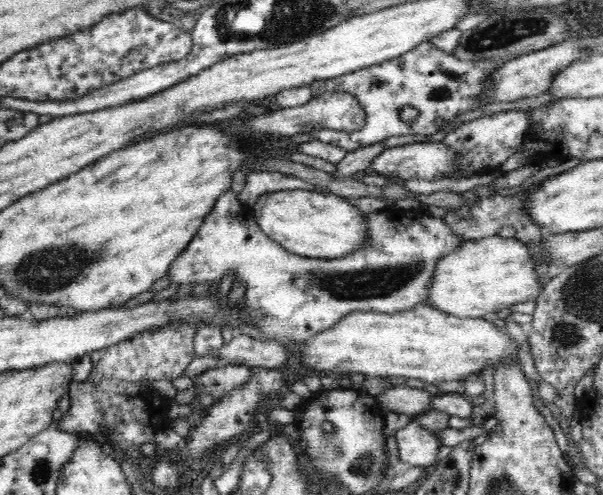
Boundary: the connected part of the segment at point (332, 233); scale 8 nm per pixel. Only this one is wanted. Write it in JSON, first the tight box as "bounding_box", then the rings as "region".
{"bounding_box":[249,190,368,259],"region":[[[279,190],[261,194],[249,209],[254,221],[274,243],[298,256],[331,259],[346,256],[362,248],[368,240],[366,215],[350,204],[350,200],[334,193],[311,190]]]}

